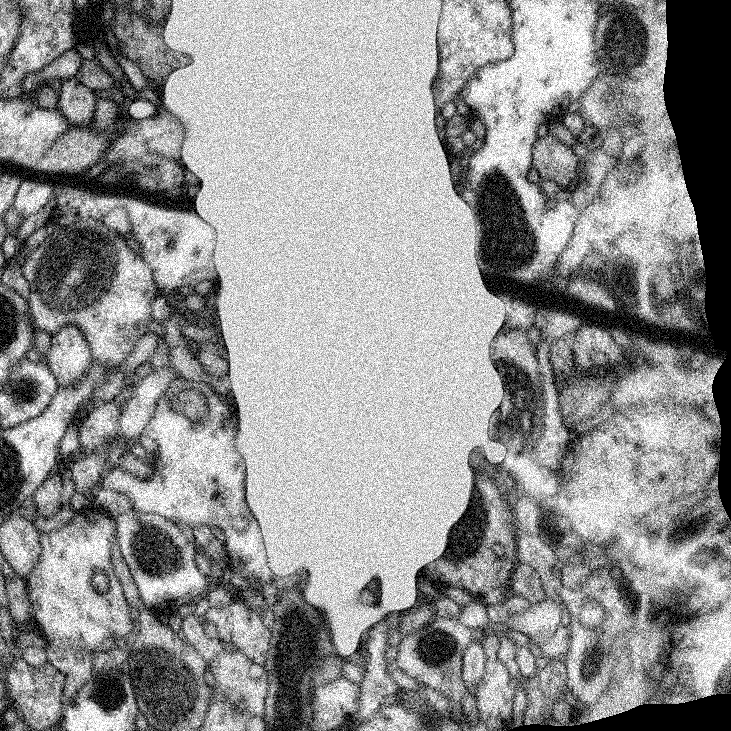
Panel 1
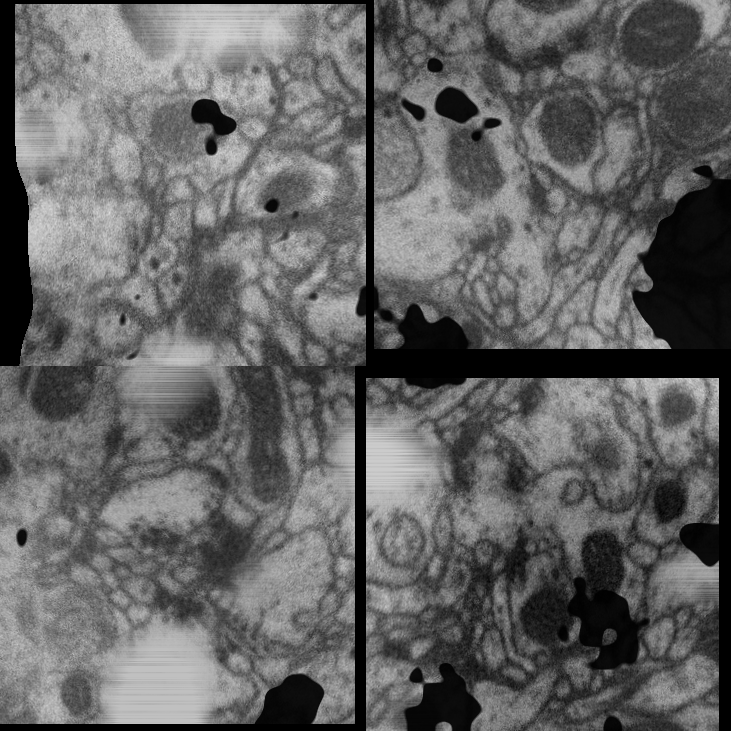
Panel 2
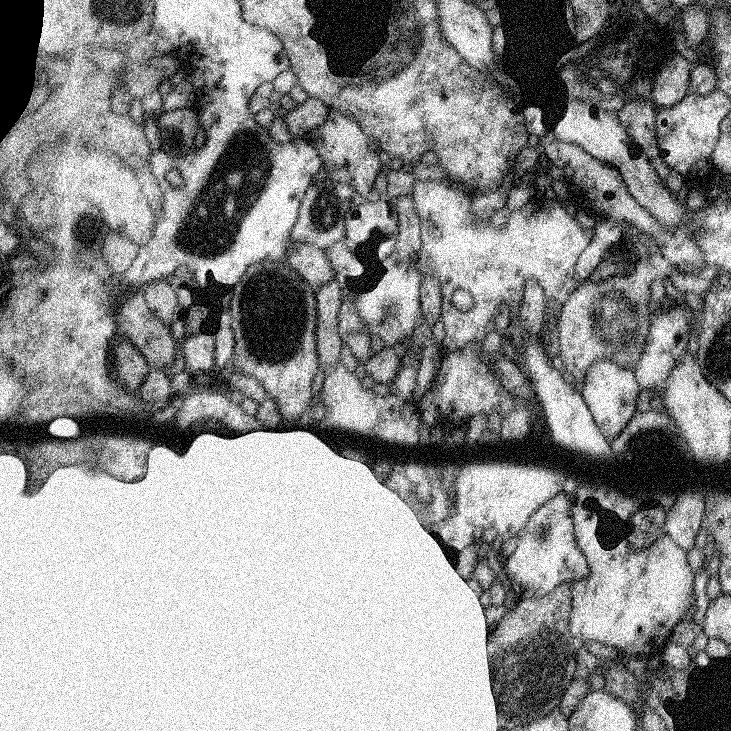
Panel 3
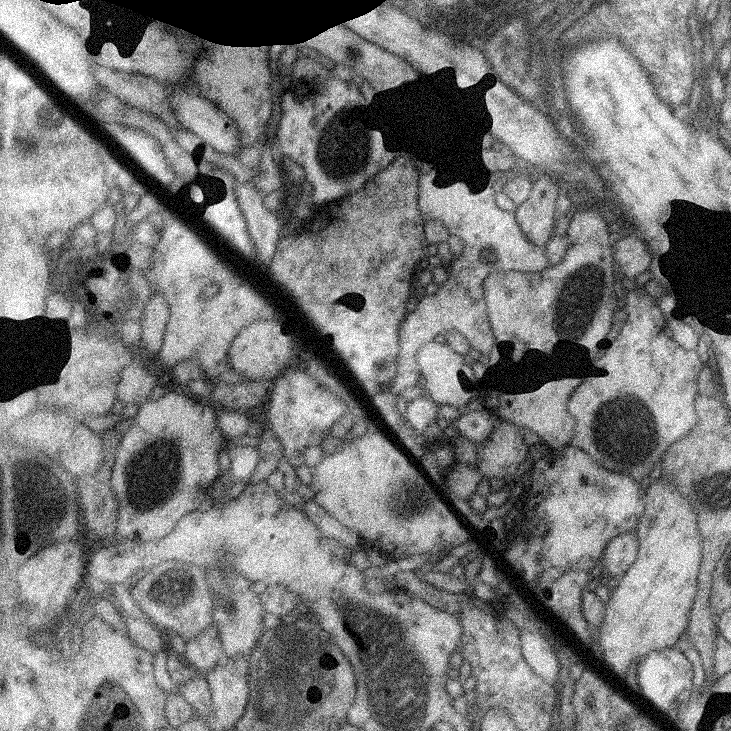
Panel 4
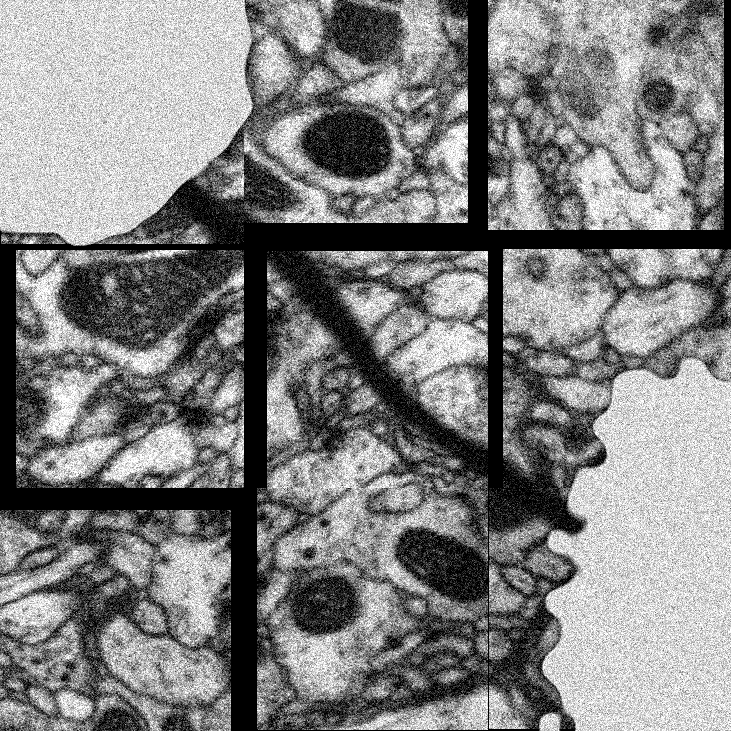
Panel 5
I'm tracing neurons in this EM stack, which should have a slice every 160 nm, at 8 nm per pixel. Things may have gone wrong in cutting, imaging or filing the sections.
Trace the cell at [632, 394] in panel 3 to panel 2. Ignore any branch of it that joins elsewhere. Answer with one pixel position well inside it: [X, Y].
[610, 301]

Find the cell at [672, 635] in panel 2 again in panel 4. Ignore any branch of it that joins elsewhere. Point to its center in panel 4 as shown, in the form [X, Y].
[635, 257]

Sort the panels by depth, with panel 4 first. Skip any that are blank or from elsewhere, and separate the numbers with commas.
4, 5, 2, 1, 3

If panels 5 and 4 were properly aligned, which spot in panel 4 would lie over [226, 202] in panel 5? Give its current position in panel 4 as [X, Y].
[201, 570]

